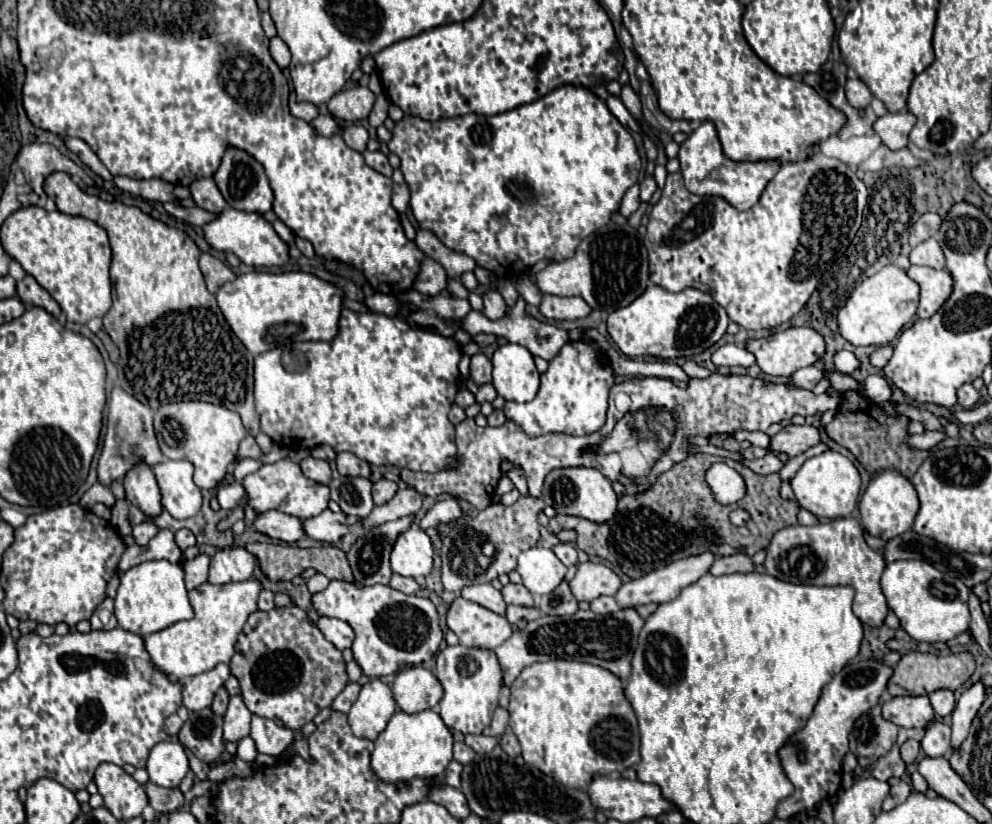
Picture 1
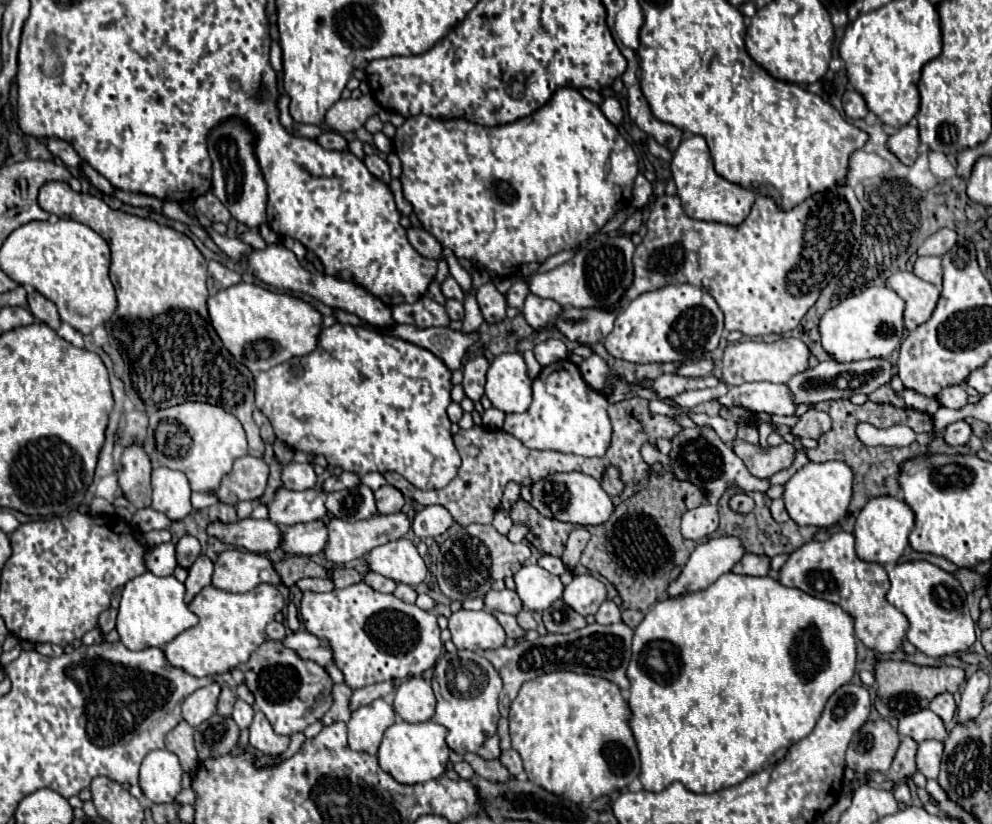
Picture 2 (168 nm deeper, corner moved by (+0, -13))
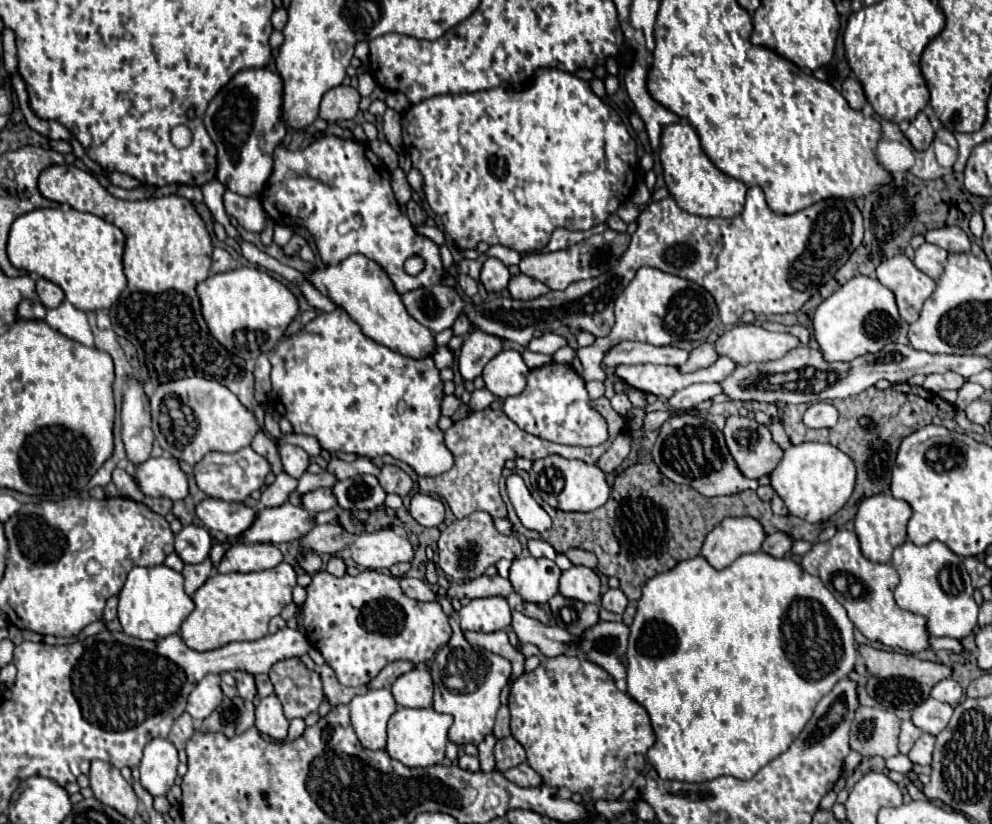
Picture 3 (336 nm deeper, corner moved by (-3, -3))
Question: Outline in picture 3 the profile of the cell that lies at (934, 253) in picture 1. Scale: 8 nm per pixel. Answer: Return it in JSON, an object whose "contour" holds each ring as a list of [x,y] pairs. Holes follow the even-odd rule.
{"contour":[[[921,244],[917,250],[915,250],[915,258],[913,258],[913,264],[925,272],[927,276],[931,276],[933,280],[939,280],[939,276],[943,274],[943,268],[945,268],[945,262],[947,262],[947,250],[939,248],[939,246],[933,246],[933,244]]]}

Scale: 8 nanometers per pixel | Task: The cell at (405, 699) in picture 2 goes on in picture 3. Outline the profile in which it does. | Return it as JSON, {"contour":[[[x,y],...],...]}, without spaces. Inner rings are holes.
{"contour":[[[413,668],[399,676],[391,686],[395,702],[407,708],[431,708],[433,704],[433,680],[429,670]]]}

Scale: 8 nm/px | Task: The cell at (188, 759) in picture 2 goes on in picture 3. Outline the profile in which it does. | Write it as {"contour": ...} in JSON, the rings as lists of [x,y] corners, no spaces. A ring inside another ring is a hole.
{"contour":[[[185,712],[185,714],[181,714],[181,716],[175,720],[175,724],[173,724],[171,732],[169,732],[169,740],[175,744],[177,750],[183,750],[183,748],[185,748],[185,742],[191,738],[193,730],[195,730],[193,718],[187,716],[187,712]]]}

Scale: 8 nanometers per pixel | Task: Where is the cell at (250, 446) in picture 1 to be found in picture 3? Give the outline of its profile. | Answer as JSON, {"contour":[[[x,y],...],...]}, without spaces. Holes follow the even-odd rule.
{"contour":[[[241,448],[239,452],[225,454],[225,452],[209,452],[203,456],[199,464],[193,466],[193,478],[197,488],[211,498],[219,498],[225,502],[245,502],[251,492],[259,490],[265,482],[265,476],[271,472],[269,462],[259,456],[253,448]]]}

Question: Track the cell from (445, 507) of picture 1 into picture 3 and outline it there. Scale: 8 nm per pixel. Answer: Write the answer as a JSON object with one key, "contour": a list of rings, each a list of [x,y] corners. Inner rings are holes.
{"contour":[[[415,494],[411,498],[409,512],[421,526],[439,526],[445,518],[443,502],[429,494]]]}

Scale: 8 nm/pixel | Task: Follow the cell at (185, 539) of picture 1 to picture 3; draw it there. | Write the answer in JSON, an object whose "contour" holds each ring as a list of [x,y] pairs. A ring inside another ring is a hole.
{"contour":[[[189,524],[175,536],[175,552],[185,564],[199,564],[209,556],[211,536],[203,526]]]}

